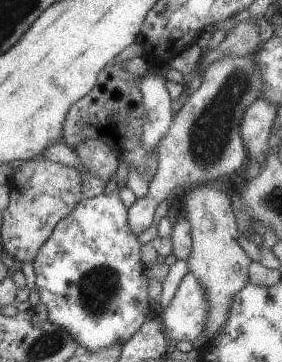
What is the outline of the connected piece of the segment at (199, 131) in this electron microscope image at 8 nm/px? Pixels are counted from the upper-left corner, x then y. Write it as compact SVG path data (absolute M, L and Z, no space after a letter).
M253 54L222 57L211 62L201 75L200 87L187 95L167 135L156 145L160 160L147 195L137 199L128 210L129 225L137 235L151 227L155 209L169 195L182 195L198 185L213 183L221 176L229 177L247 163L241 135L242 119L248 107L260 97L264 82Z

